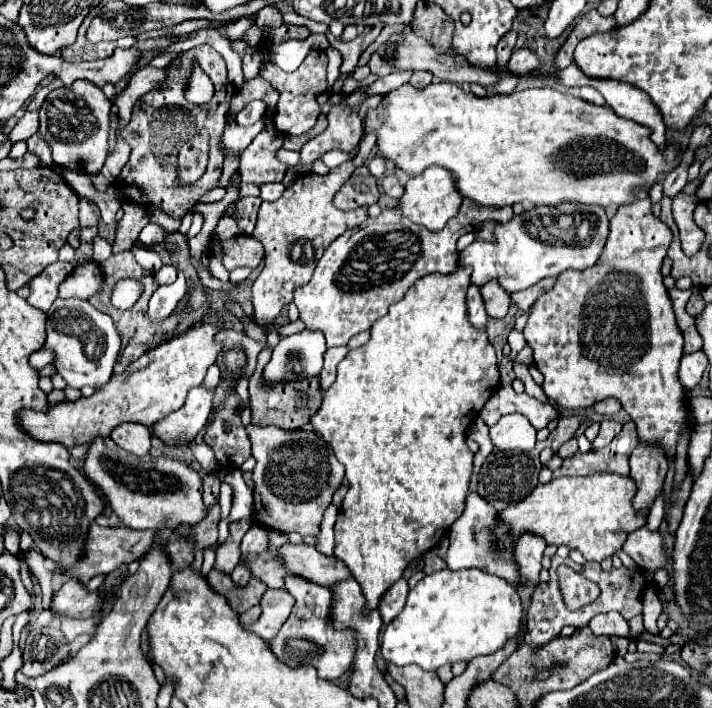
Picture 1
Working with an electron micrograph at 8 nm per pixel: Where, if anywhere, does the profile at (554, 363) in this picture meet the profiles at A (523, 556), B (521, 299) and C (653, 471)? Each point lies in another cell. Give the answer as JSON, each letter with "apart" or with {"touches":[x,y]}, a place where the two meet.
{"A":"apart","B":{"touches":[543,292]},"C":{"touches":[658,444]}}

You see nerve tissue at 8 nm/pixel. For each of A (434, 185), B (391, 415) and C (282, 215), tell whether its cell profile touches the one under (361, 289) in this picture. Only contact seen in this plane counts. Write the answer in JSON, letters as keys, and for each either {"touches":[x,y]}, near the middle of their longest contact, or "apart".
{"A":{"touches":[426,227]},"B":{"touches":[407,292]},"C":{"touches":[322,255]}}

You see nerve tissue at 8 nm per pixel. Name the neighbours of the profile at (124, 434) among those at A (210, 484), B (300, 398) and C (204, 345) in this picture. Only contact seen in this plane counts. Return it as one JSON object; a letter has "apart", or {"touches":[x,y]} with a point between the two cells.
{"A":"apart","B":"apart","C":{"touches":[129,422]}}

